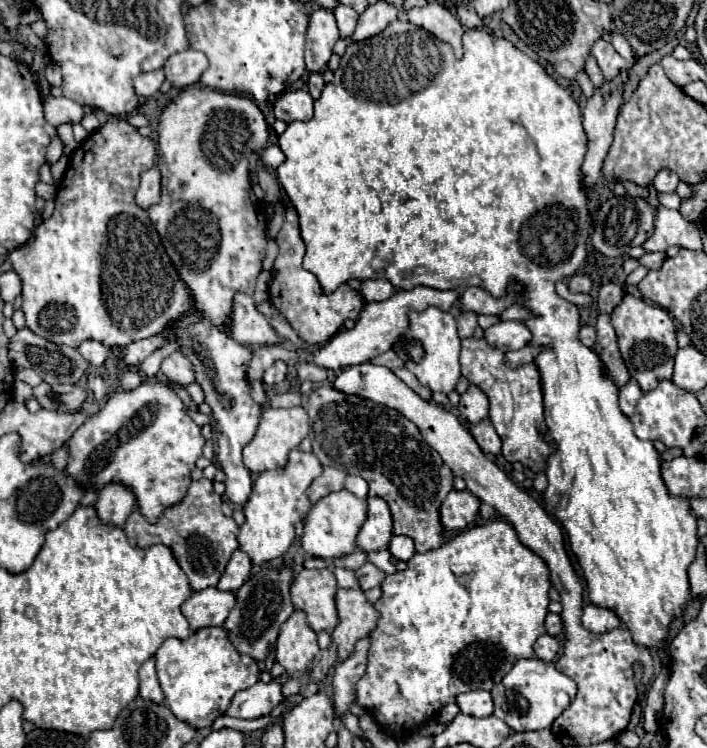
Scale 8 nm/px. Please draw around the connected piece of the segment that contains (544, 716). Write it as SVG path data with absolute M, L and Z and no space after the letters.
M539 658L517 660L511 672L491 690L495 702L495 716L499 716L515 732L543 730L553 724L553 720L571 704L577 694L575 682L561 674L551 662Z

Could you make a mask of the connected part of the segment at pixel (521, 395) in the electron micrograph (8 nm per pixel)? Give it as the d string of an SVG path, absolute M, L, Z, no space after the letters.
M467 338L461 342L461 374L477 384L489 398L489 418L503 442L503 456L507 462L521 462L533 472L545 468L545 458L551 454L553 446L541 438L543 424L543 396L541 382L535 364L525 364L523 368L511 370L503 362L503 352L491 348L483 338Z

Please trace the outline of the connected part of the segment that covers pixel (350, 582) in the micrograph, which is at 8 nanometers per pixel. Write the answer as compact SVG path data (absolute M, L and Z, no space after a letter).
M335 568L333 572L337 572L337 584L339 584L339 588L355 588L357 586L357 580L355 580L355 576L353 576L351 570Z

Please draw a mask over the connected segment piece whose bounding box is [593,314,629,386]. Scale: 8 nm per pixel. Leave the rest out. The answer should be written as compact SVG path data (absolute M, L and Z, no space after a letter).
M599 314L597 318L597 342L593 346L593 350L599 354L599 358L603 360L607 372L615 378L617 386L627 384L629 380L629 372L627 366L619 354L619 346L617 346L617 334L611 326L611 316L609 314Z

